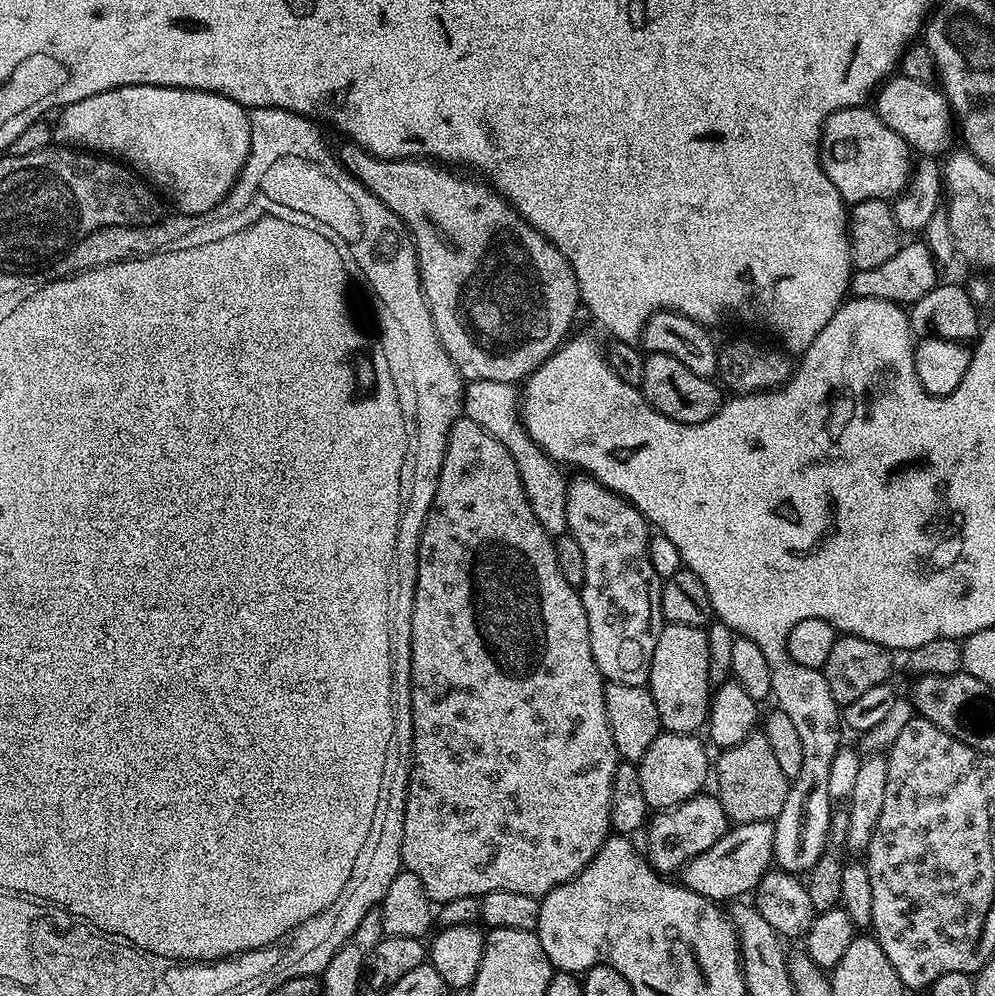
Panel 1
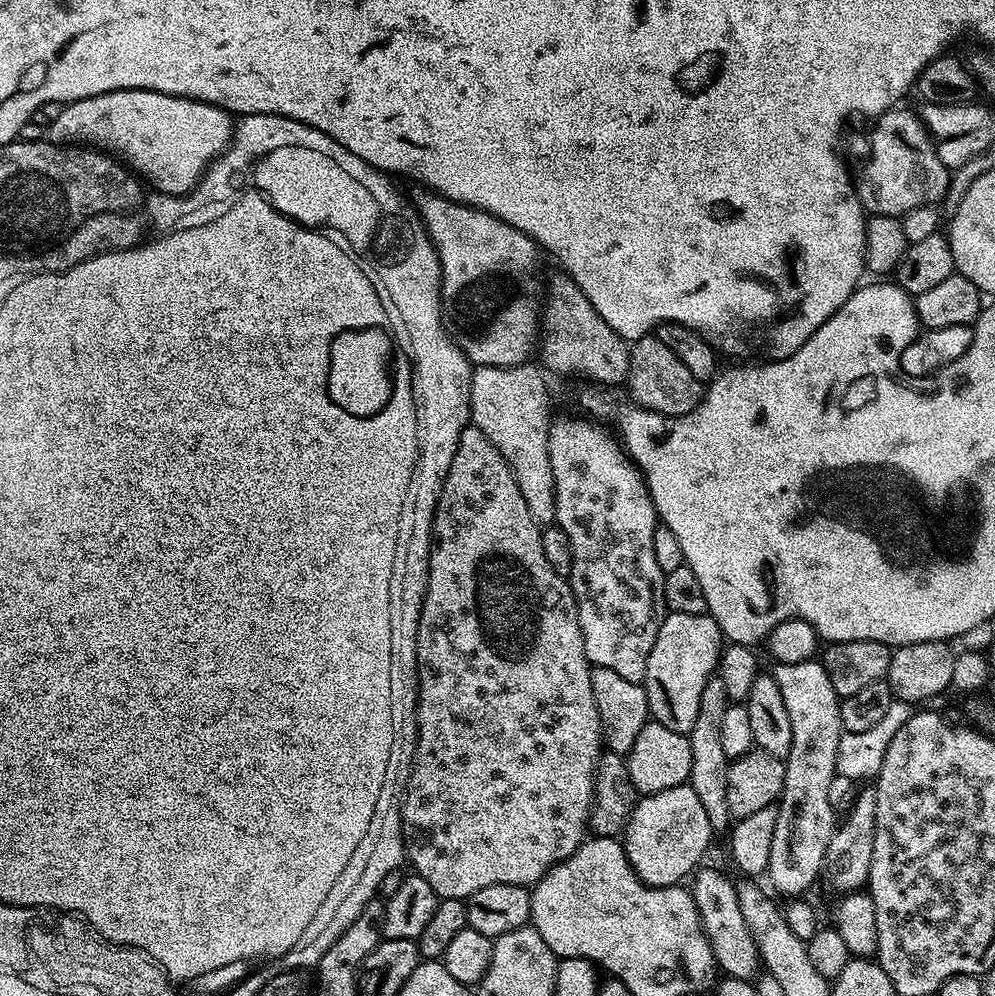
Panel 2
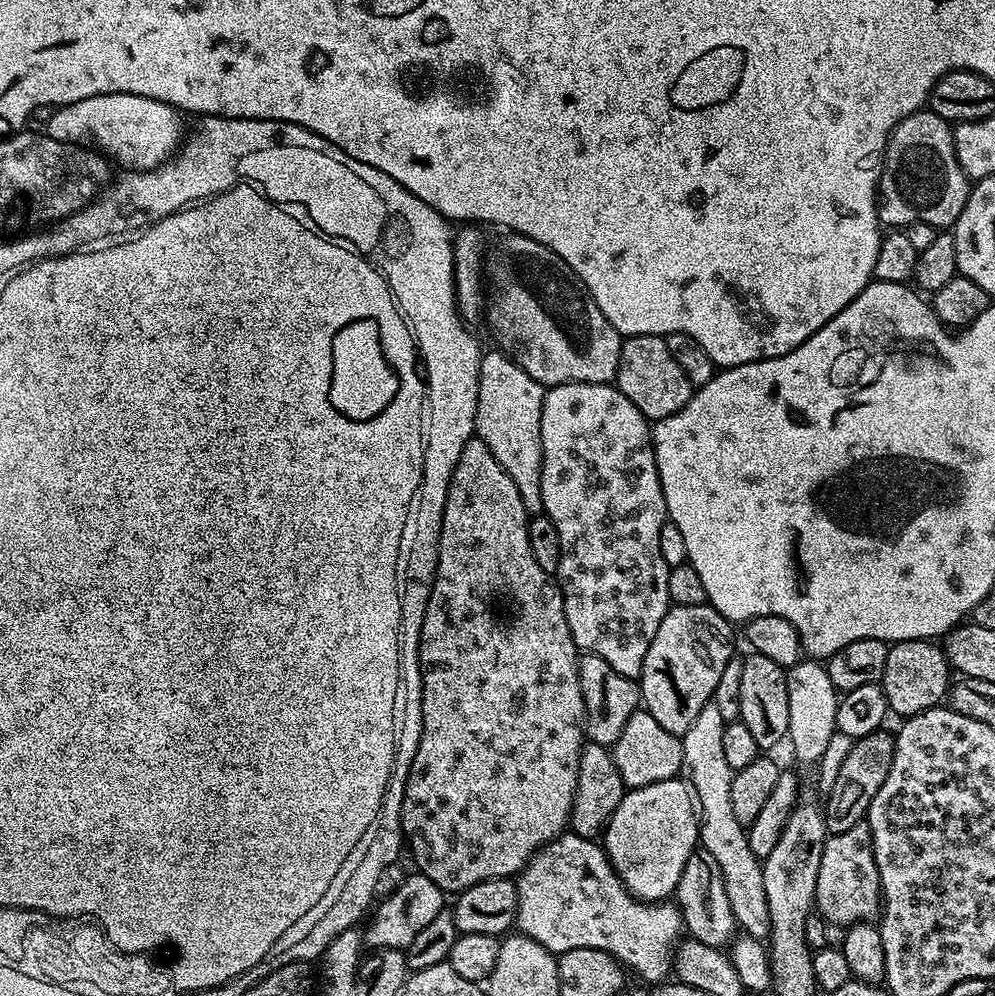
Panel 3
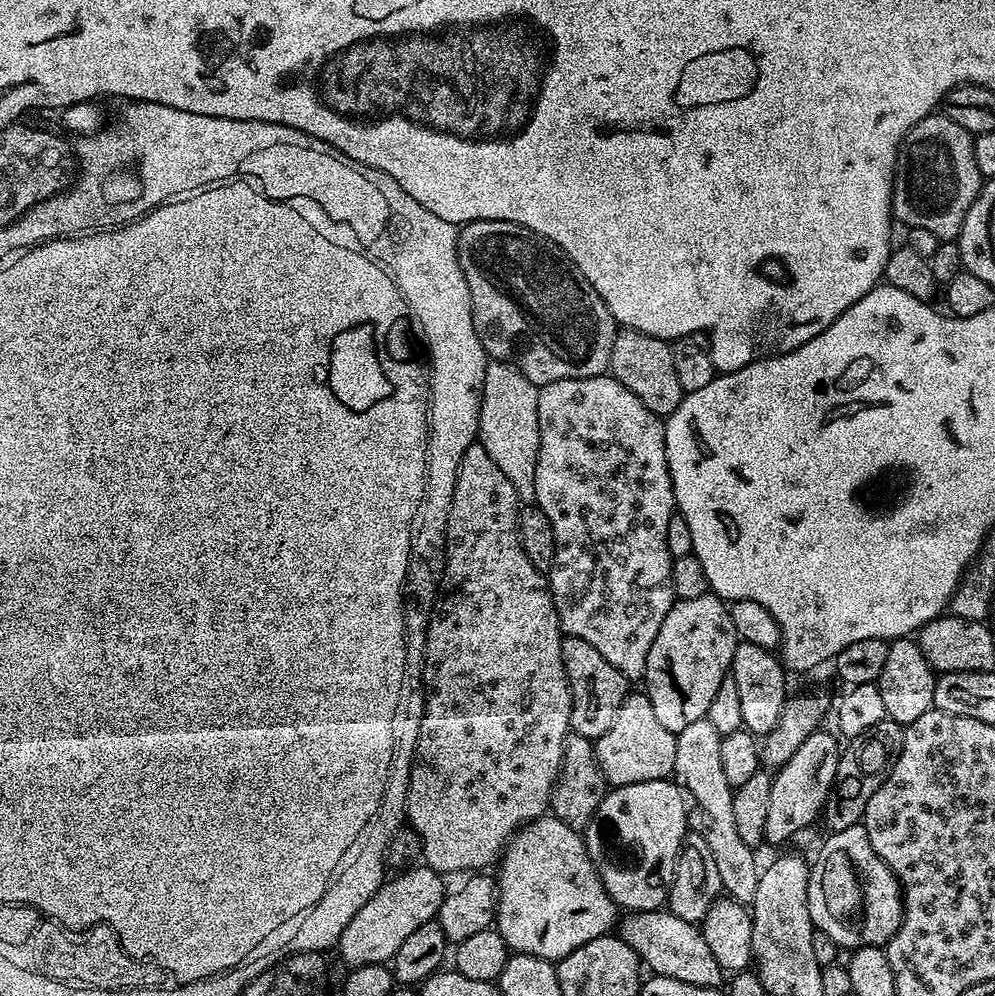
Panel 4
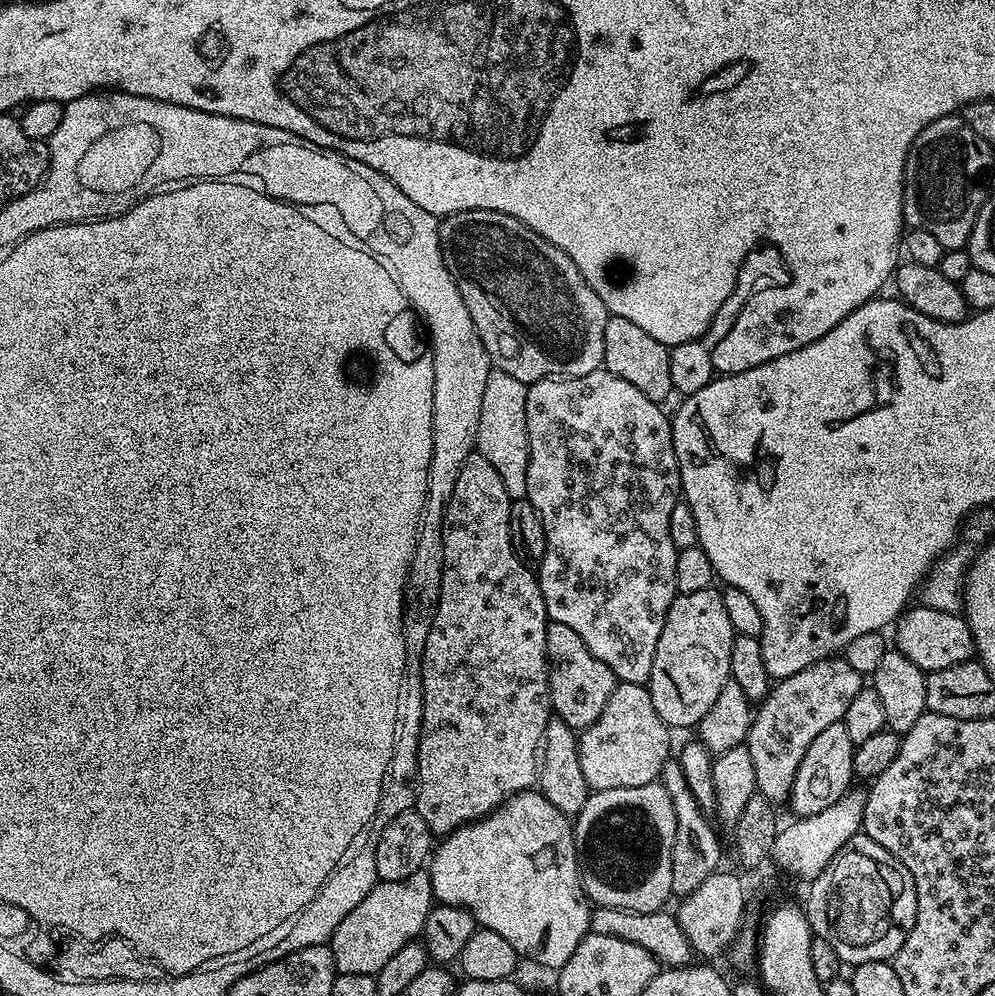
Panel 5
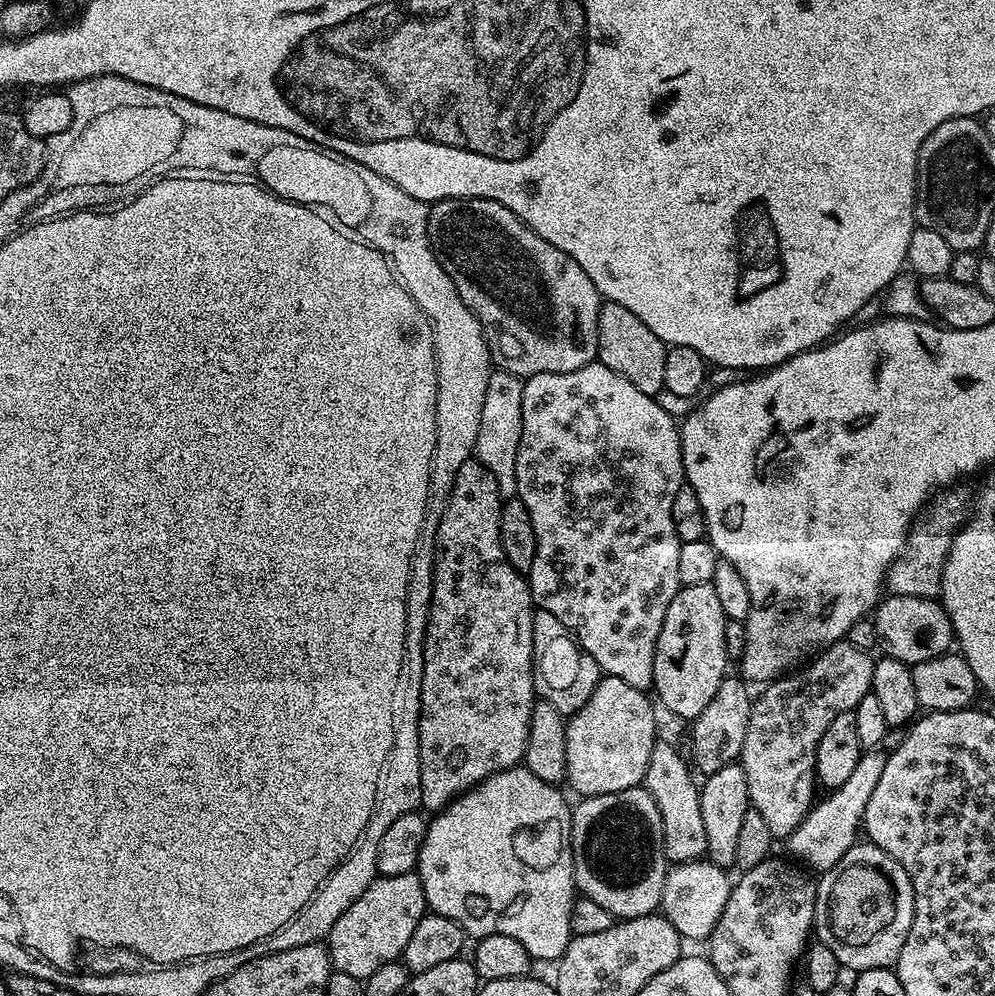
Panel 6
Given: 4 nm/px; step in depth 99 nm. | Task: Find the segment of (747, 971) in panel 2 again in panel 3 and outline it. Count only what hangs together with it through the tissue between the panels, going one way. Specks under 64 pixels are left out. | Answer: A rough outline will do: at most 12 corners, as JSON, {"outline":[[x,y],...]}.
{"outline":[[697,847],[674,900],[687,935],[723,949],[737,935],[722,870]]}

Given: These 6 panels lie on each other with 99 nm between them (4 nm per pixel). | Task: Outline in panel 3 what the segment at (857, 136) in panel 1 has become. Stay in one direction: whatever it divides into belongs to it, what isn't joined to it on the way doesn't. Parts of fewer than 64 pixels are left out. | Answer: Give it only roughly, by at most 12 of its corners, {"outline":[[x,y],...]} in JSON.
{"outline":[[931,110],[888,137],[880,223],[948,230],[968,201],[953,125]]}

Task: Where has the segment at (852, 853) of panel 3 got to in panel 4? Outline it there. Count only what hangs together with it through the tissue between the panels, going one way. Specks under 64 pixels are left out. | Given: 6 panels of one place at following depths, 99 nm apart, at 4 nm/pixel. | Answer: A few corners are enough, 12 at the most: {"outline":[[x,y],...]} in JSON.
{"outline":[[863,823],[808,874],[813,929],[840,950],[887,945],[900,881]]}

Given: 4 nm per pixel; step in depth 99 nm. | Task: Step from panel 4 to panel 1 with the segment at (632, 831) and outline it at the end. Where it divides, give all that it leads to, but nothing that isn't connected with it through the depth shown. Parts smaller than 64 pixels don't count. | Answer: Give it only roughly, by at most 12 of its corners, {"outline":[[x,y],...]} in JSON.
{"outline":[[715,794],[651,817],[646,859],[661,874],[725,836]]}

